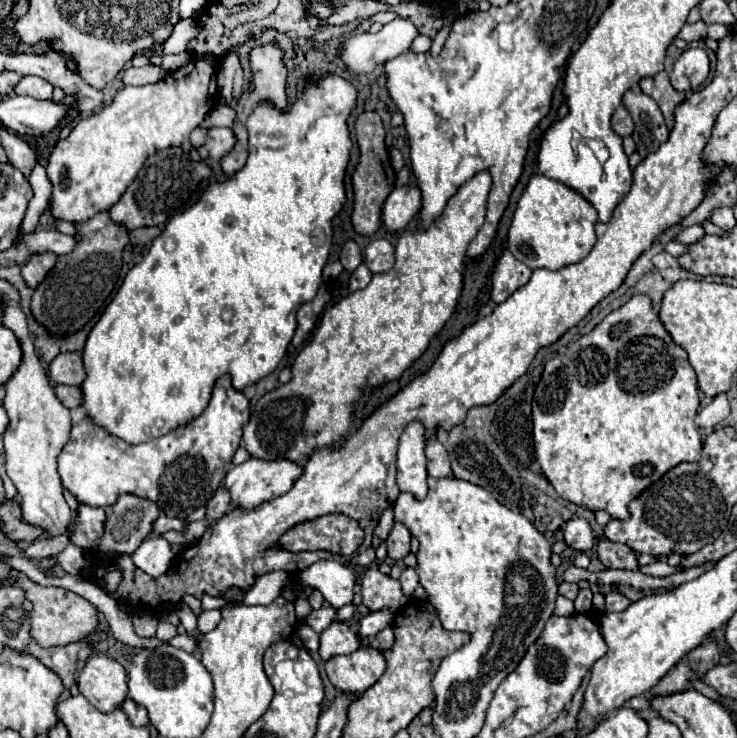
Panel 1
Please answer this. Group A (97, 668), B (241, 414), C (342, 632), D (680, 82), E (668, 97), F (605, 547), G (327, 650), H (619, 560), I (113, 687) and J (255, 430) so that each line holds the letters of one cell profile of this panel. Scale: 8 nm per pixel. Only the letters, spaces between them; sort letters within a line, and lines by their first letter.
A I
B
C G
D
E
F H
J

